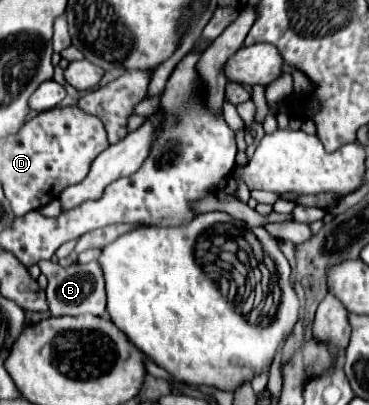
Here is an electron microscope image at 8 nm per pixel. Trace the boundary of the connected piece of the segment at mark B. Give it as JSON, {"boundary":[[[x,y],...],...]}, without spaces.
{"boundary":[[[41,261],[37,263],[41,273],[47,275],[49,285],[47,285],[47,303],[49,303],[49,311],[53,317],[61,317],[61,315],[97,315],[97,317],[105,317],[107,309],[105,309],[105,279],[103,279],[103,271],[99,261],[91,261],[87,265],[73,265],[73,267],[61,267],[59,263],[51,263],[51,261]]]}

